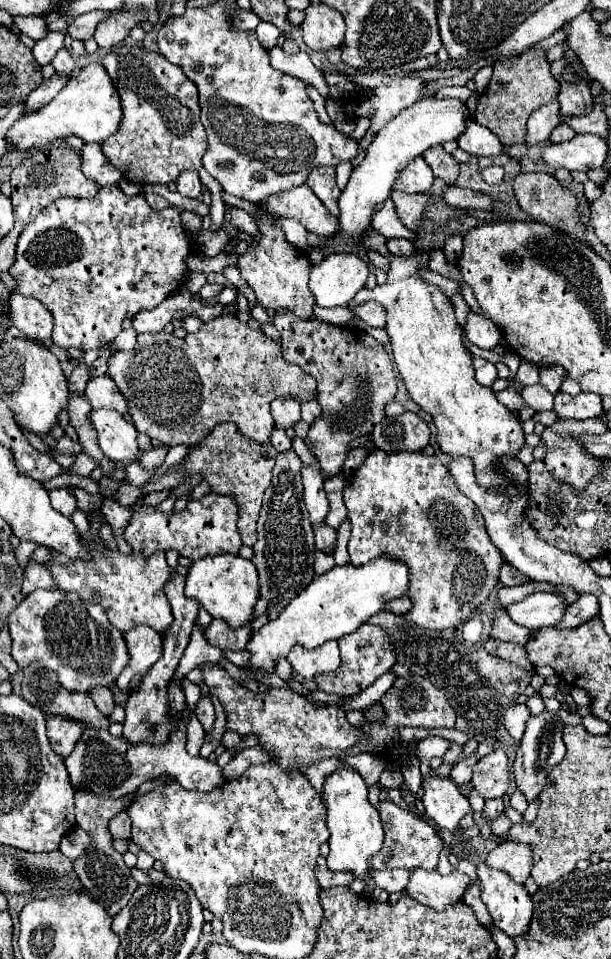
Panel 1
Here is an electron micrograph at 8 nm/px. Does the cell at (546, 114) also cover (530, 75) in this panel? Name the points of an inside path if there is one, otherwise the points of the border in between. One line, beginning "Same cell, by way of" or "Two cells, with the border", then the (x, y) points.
Two cells, with the border (526, 143), (527, 121), (529, 120), (531, 113), (539, 109), (541, 105), (549, 104), (551, 101), (553, 101), (555, 97), (558, 97)

